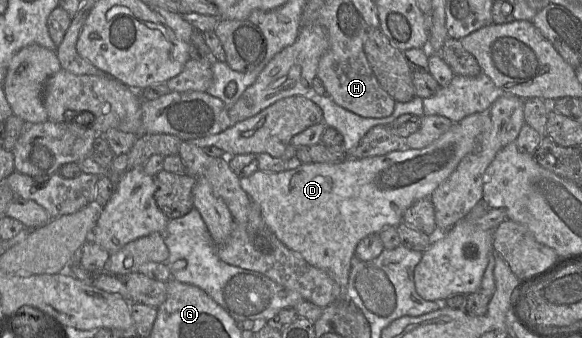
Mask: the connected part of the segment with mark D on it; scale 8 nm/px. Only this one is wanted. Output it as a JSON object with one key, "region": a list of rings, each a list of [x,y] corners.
{"region":[[[488,111],[474,113],[462,119],[433,143],[422,149],[407,149],[393,151],[385,155],[372,156],[362,159],[348,159],[338,164],[330,163],[302,163],[299,167],[292,170],[285,170],[279,173],[265,172],[257,170],[248,177],[240,177],[239,183],[241,188],[248,194],[254,204],[259,206],[262,217],[268,228],[285,244],[289,249],[299,253],[310,265],[326,271],[336,283],[341,287],[342,298],[345,297],[346,285],[348,282],[351,260],[355,256],[355,250],[358,243],[370,234],[378,234],[384,227],[397,227],[403,222],[404,212],[415,202],[430,198],[432,192],[455,171],[459,163],[469,155],[476,147],[479,136],[488,124]]]}

